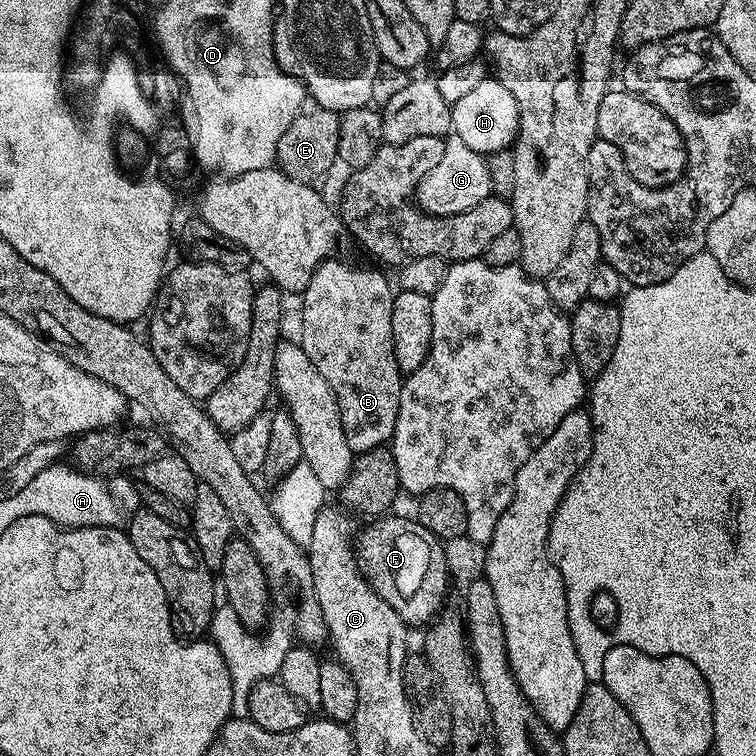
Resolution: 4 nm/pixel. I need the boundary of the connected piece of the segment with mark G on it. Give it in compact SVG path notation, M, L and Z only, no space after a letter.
M452 134L445 139L442 158L434 170L430 170L430 174L426 174L426 178L422 178L414 189L414 203L421 212L429 212L432 216L453 216L478 206L478 202L491 195L493 191L487 159L481 153L470 150L462 138Z

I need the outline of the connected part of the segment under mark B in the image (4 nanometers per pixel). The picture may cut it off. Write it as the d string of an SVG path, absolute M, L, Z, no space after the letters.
M329 258L321 262L302 294L304 309L300 312L298 343L306 358L314 362L318 374L330 382L338 402L346 442L350 442L353 454L359 454L385 447L391 441L398 422L402 373L394 358L392 345L394 288L388 285L379 267L363 268L360 264L347 264L344 260L336 259Z

